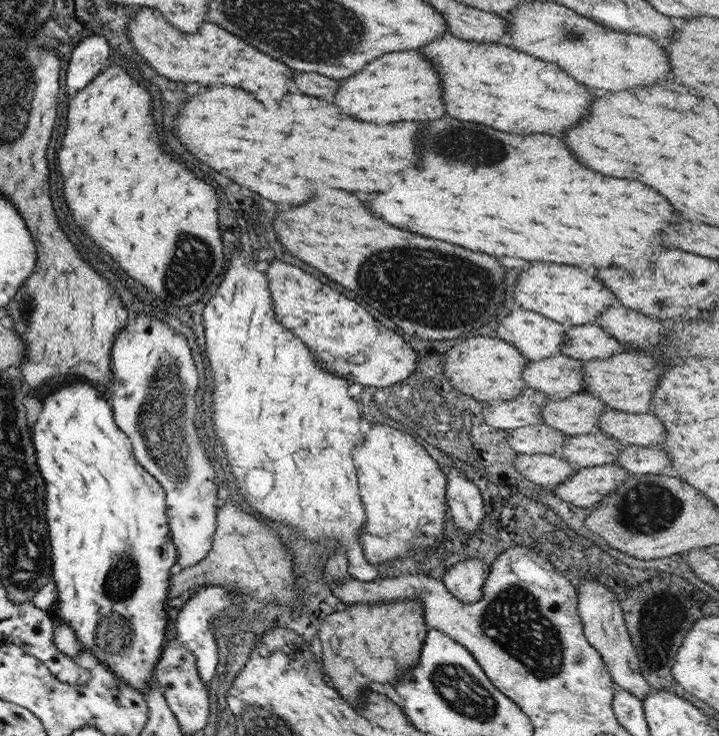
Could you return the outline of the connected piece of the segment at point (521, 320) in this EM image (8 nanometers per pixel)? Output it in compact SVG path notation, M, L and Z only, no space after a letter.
M525 308L510 311L497 326L497 336L517 349L527 361L558 354L565 333L566 325Z

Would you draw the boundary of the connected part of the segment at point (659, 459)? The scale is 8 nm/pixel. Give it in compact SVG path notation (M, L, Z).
M624 445L624 449L618 454L613 462L625 469L631 475L659 474L663 468L669 468L669 456L663 450L649 450L649 447L639 445Z

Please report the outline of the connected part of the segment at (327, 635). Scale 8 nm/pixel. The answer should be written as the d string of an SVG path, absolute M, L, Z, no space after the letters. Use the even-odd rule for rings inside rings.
M405 599L386 603L350 603L344 611L335 611L321 621L317 637L321 642L321 662L325 676L337 690L337 684L353 692L339 692L353 708L359 706L359 686L370 682L391 684L420 656L426 630L419 599ZM339 658L339 664L337 664Z

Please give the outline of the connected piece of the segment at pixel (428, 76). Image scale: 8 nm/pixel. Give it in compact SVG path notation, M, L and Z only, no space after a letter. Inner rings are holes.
M415 50L383 54L357 74L341 80L333 104L337 104L345 114L373 124L389 124L399 120L435 120L445 112L437 72Z

